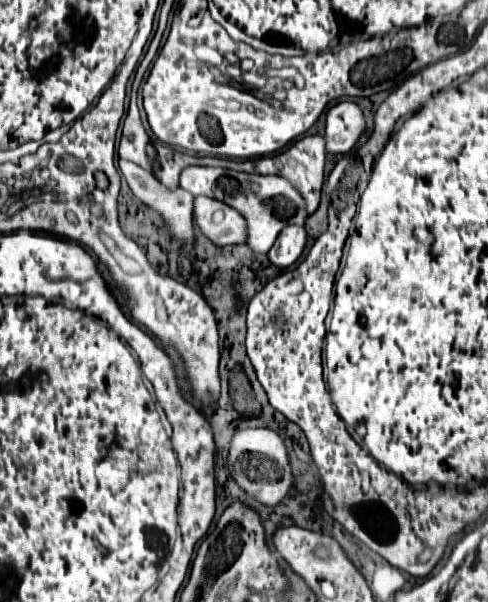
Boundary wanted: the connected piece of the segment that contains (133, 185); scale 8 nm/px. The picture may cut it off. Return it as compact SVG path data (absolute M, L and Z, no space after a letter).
M120 159L120 171L122 171L122 175L126 177L126 181L128 181L132 193L134 193L142 203L146 203L148 207L152 207L154 211L158 211L158 213L164 217L168 231L170 231L176 239L180 239L180 241L184 241L184 243L194 241L194 233L192 233L192 203L194 203L194 197L192 197L188 191L184 191L182 187L176 187L176 189L164 187L150 171L146 171L146 169L142 169L142 167L138 167L136 163L126 161L126 159Z

